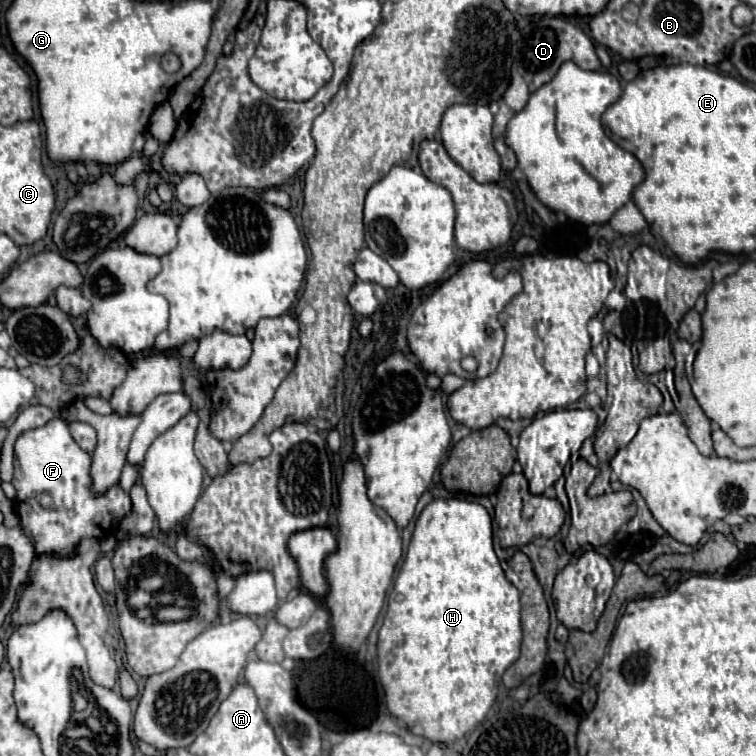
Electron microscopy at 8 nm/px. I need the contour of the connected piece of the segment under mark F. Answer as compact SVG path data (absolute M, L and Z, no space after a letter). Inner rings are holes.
M59 417L17 437L11 483L17 492L15 509L19 525L33 539L35 553L71 557L83 539L103 539L107 530L111 532L105 525L117 525L131 513L131 497L119 485L113 485L105 493L91 489L91 453L73 441L69 425ZM51 509L59 513L51 513Z

